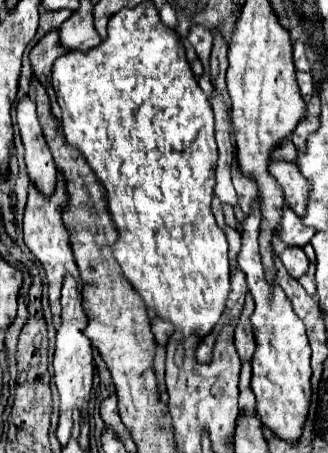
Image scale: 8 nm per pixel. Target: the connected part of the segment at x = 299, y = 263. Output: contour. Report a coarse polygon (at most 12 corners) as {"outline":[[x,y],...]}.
{"outline":[[284,248],[280,260],[292,278],[308,270],[302,248]]}

